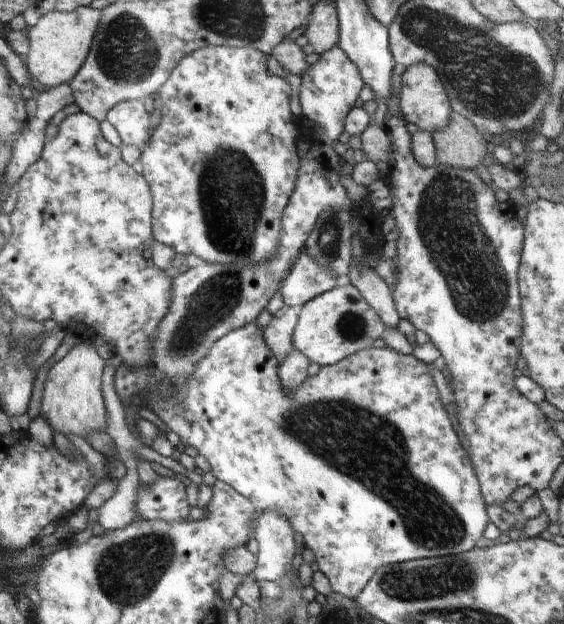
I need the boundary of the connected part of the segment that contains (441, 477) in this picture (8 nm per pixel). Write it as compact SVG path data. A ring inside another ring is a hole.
M255 323L246 324L240 329L222 336L209 354L193 369L185 384L177 386L177 390L168 398L160 398L157 394L149 394L144 401L153 412L178 434L179 441L203 455L211 465L211 473L217 480L233 487L238 493L247 497L255 511L277 509L290 522L294 531L304 537L305 547L312 549L319 570L327 575L332 590L337 594L355 600L364 589L367 581L380 566L404 563L422 558L439 558L459 554L476 545L476 541L484 535L489 524L487 503L483 498L473 461L469 453L460 444L460 437L448 420L448 413L441 402L438 388L429 372L429 365L418 360L412 354L401 354L388 347L369 348L357 351L351 356L341 359L331 366L320 368L318 375L307 377L295 390L283 386L279 378L279 359L266 345L263 329Z

